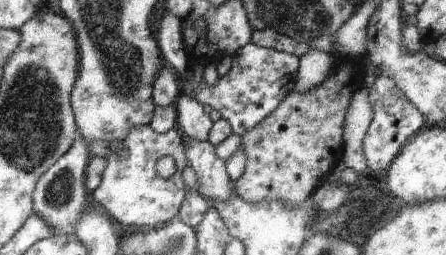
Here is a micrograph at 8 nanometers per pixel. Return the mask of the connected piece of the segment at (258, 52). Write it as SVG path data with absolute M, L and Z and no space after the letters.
M251 42L232 56L232 67L216 86L202 82L195 91L195 99L203 106L218 111L228 121L233 134L242 136L270 116L296 87L299 57Z

